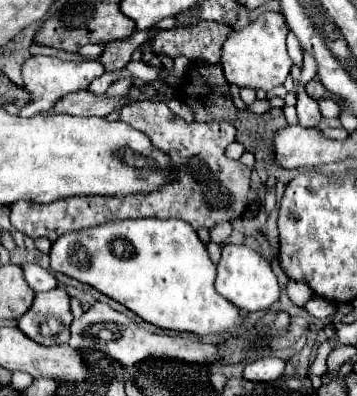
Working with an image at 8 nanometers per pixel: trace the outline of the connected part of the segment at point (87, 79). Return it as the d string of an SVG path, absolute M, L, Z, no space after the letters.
M31 57L25 65L23 65L23 81L25 81L25 89L31 95L31 101L21 109L23 117L41 113L41 111L49 111L61 97L75 93L75 91L83 91L87 89L87 85L101 77L105 73L105 67L99 61L63 61L57 57Z

